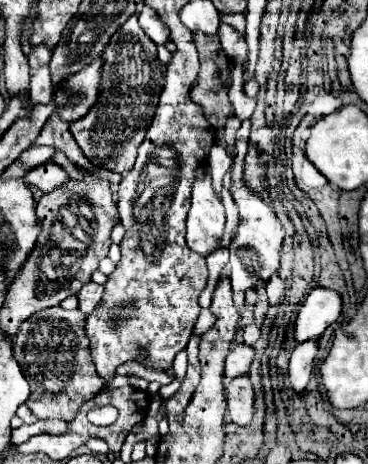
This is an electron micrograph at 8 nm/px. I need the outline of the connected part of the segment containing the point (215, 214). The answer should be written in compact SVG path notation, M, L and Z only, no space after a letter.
M198 174L192 188L192 206L186 218L188 248L204 258L218 248L226 224L224 206L210 182L210 174Z

